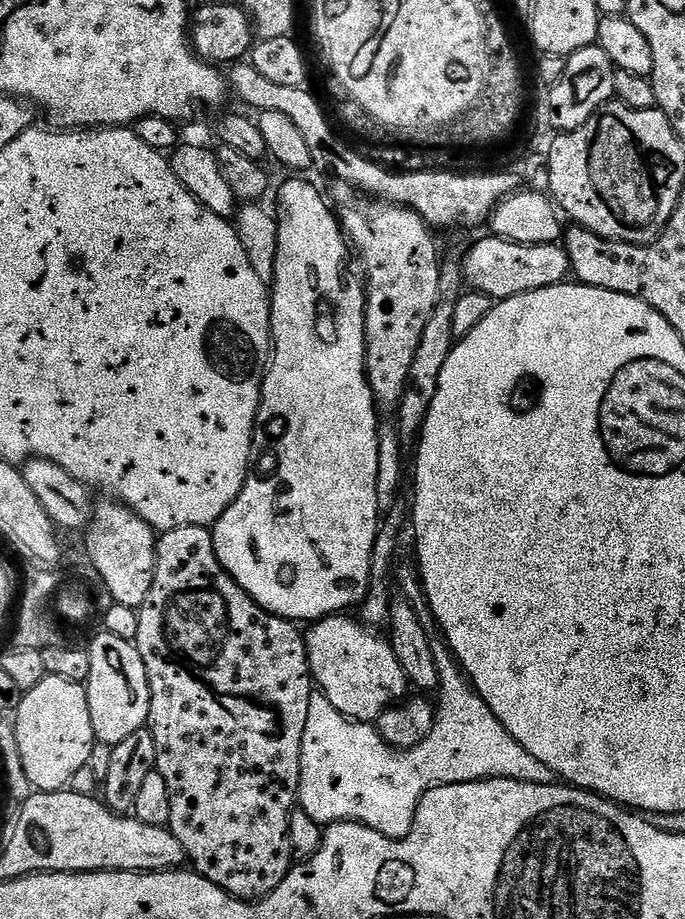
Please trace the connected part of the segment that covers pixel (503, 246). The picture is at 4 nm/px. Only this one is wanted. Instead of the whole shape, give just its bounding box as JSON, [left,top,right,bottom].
[463,234,570,301]

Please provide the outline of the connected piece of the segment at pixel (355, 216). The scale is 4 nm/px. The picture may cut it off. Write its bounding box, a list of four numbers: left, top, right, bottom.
[331,182,442,409]

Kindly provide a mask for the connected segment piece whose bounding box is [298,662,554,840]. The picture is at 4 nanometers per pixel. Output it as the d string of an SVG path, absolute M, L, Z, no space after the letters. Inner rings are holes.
M452 662L449 668L446 668L446 675L442 680L442 693L440 704L438 700L438 711L436 713L436 728L430 730L430 734L421 744L413 748L405 748L403 750L390 746L380 733L376 731L371 723L361 722L359 720L351 720L348 716L343 716L338 710L334 710L332 703L322 694L314 694L310 698L310 710L306 714L306 730L302 734L302 758L300 759L300 790L298 793L299 807L306 814L310 814L310 818L314 818L314 822L318 822L321 826L335 824L337 820L356 820L359 824L370 826L374 830L378 830L383 836L389 836L391 840L401 840L410 834L410 830L414 826L414 818L416 811L420 805L420 799L423 798L431 788L441 788L447 784L469 784L475 780L525 780L531 784L550 784L553 783L554 774L542 762L538 762L538 758L534 758L534 754L530 754L530 750L526 750L514 738L514 734L510 734L510 730L506 730L506 726L502 726L502 722L490 710L490 706L472 687L467 676L464 675L459 663Z

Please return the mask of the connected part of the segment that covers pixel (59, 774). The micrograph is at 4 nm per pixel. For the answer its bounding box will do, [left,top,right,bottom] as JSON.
[14,675,97,792]

